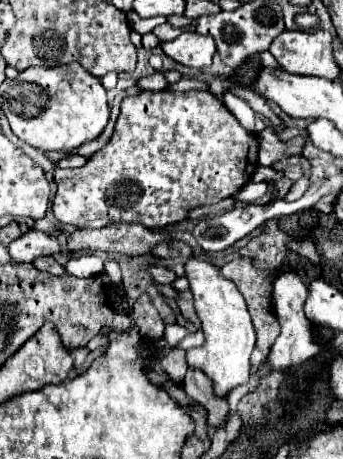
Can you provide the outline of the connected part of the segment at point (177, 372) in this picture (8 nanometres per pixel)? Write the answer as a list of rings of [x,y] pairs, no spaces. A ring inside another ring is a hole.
[[[172,348],[162,360],[162,368],[166,370],[166,374],[172,378],[172,382],[176,382],[178,386],[182,384],[182,378],[186,374],[186,352],[182,348]]]

